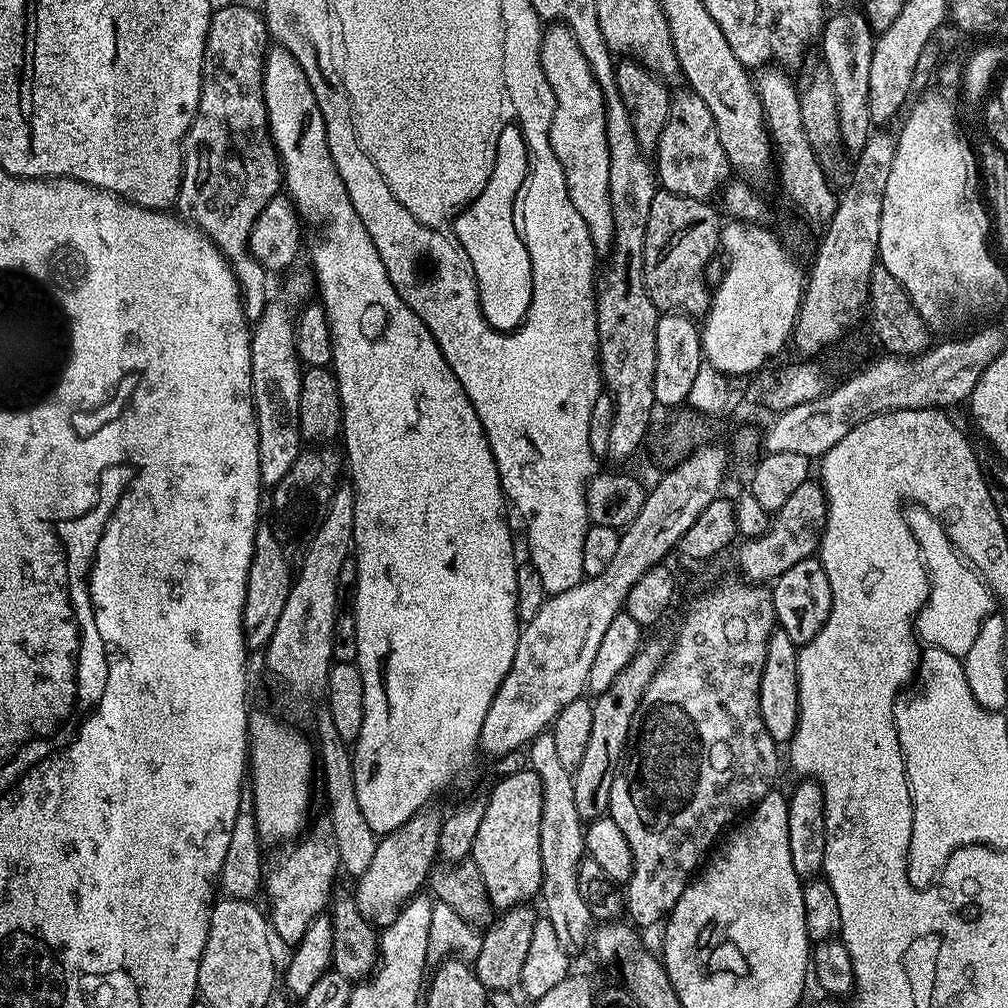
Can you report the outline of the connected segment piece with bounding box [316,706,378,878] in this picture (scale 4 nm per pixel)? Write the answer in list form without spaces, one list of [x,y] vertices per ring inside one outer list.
[[[324,706],[316,716],[316,730],[320,734],[318,740],[318,764],[324,768],[324,792],[328,795],[328,813],[326,819],[332,826],[334,842],[338,846],[341,869],[349,872],[352,878],[360,877],[370,866],[374,858],[374,850],[378,834],[370,830],[370,826],[362,818],[362,808],[358,806],[358,794],[354,794],[354,766],[352,765],[353,749],[349,741],[338,734],[334,726],[334,718],[330,718],[330,710]]]

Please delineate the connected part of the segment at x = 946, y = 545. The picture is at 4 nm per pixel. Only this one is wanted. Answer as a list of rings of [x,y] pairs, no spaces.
[[[913,503],[909,508],[912,509],[904,512],[904,521],[918,542],[920,556],[928,572],[928,597],[914,617],[916,635],[927,647],[941,648],[946,650],[946,654],[963,658],[978,637],[978,618],[982,618],[982,608],[986,606],[986,611],[991,613],[994,598],[990,592],[982,594],[982,590],[972,590],[970,594],[970,584],[977,573],[956,551],[944,523],[922,504]]]

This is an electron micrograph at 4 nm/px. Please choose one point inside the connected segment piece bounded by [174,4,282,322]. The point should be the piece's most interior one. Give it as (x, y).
(231, 169)

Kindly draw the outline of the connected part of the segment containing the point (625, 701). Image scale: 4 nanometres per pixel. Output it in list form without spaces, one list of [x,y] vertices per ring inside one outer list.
[[[652,636],[649,640],[647,637],[626,666],[626,670],[622,670],[622,674],[618,674],[618,678],[614,678],[614,682],[610,682],[610,686],[606,686],[606,690],[599,692],[591,701],[594,719],[590,726],[590,742],[586,745],[582,762],[578,762],[572,772],[574,806],[578,806],[578,814],[585,822],[597,820],[608,811],[610,786],[614,786],[614,774],[620,769],[620,762],[624,758],[634,714],[642,702],[642,694],[646,694],[654,674],[668,657],[669,647],[669,637]]]

